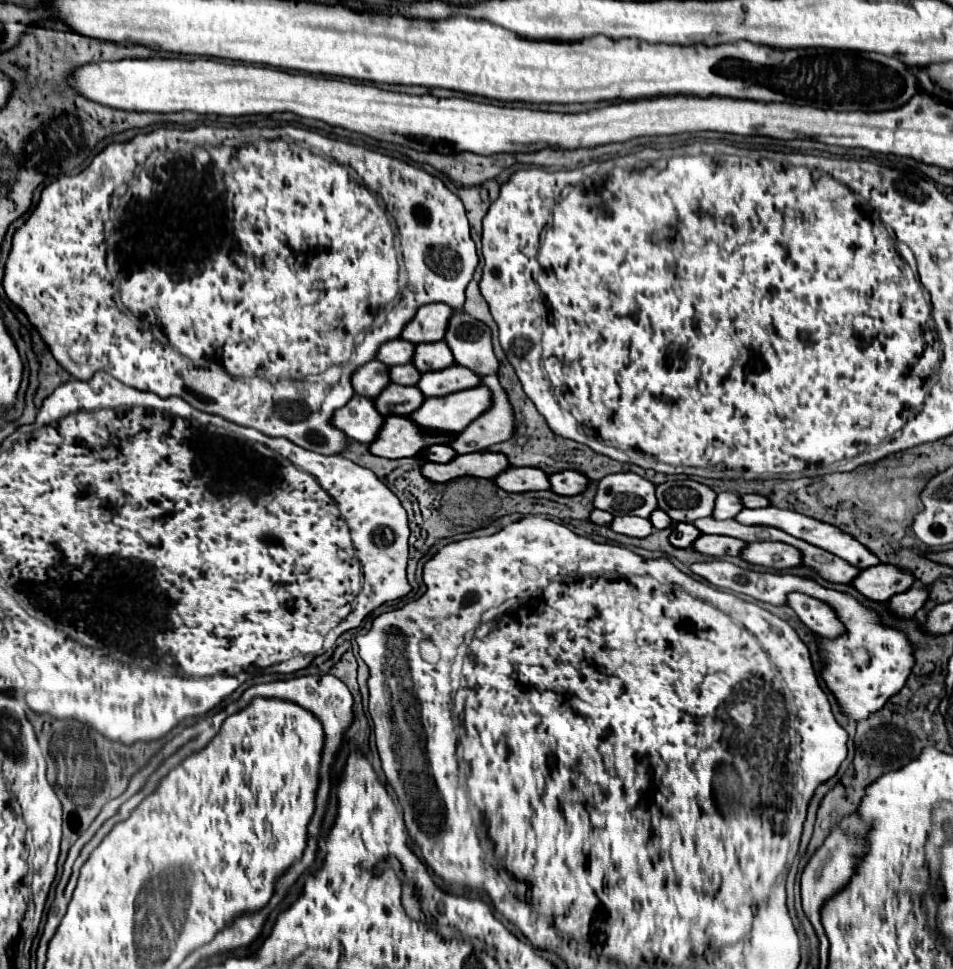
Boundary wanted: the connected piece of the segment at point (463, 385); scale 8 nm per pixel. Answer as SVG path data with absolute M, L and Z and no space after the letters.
M451 365L441 371L423 373L421 381L417 383L417 387L423 391L425 397L443 397L455 391L473 389L477 385L481 385L481 377L459 365Z

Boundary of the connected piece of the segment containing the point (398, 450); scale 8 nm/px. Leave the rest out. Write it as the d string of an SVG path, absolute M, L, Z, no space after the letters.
M391 415L385 417L383 429L379 431L377 439L371 443L369 449L373 455L381 455L387 459L401 459L401 457L415 457L425 447L435 443L451 443L451 439L455 439L455 435L431 433L413 423L411 417Z

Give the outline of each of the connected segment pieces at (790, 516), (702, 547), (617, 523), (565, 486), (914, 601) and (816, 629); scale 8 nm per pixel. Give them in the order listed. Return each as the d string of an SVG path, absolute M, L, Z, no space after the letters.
M779 507L743 509L735 519L739 523L745 523L745 525L771 525L771 527L783 529L783 531L787 531L793 537L807 539L807 543L813 543L813 545L817 545L817 547L821 547L825 551L831 551L833 555L839 555L841 559L849 561L851 565L855 565L859 569L867 569L867 567L873 567L873 565L879 563L875 559L875 555L871 555L871 551L867 551L867 547L863 547L863 543L859 543L855 537L845 535L845 531L839 531L835 525L827 525L827 523L823 523L819 519L813 519L813 517L807 517L807 515L799 515L797 511L783 511Z
M699 535L693 547L711 557L725 557L725 555L741 555L747 543L739 539L731 539L725 535Z
M631 515L615 517L611 523L611 529L615 533L623 533L623 535L631 535L631 537L647 537L653 531L649 519L639 519L639 517L631 517Z
M559 471L551 475L551 491L559 495L579 495L587 489L589 479L579 471Z
M911 587L907 593L901 593L901 595L895 595L889 603L891 611L901 615L901 617L913 617L921 607L923 603L927 601L929 597L929 589L927 587Z
M795 591L795 593L787 595L787 605L819 637L835 639L847 631L845 625L839 621L837 613L833 611L833 607L821 599L815 599L815 597L809 597L805 593Z

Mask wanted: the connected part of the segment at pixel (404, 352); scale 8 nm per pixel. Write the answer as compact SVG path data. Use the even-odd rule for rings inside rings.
M395 337L383 343L383 347L377 353L377 359L389 367L395 367L395 365L411 363L411 355L415 355L415 345L411 345L401 337Z

